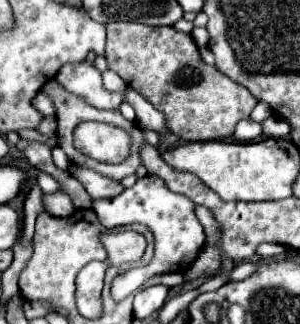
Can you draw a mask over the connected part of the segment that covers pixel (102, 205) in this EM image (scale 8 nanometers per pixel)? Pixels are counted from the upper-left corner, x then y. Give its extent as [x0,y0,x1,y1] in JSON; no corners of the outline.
[93,175,205,301]

